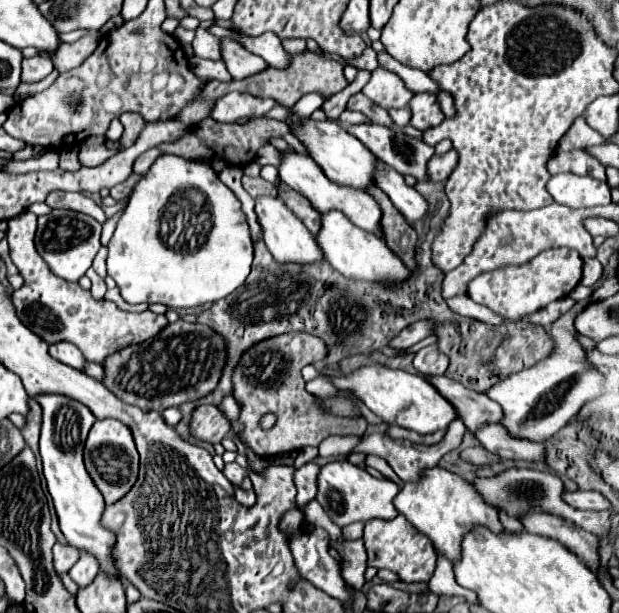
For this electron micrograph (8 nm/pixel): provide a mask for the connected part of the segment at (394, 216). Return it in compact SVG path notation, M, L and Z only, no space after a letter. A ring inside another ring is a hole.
M368 187L366 193L370 193L382 209L380 229L382 229L382 239L386 241L386 245L402 259L402 263L408 269L416 267L416 261L414 261L416 231L406 223L402 213L396 211L396 207L390 203L390 199L378 187Z

